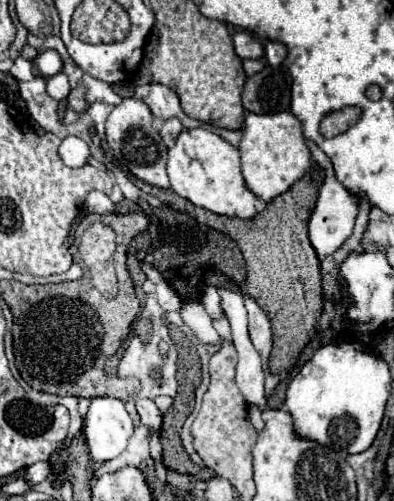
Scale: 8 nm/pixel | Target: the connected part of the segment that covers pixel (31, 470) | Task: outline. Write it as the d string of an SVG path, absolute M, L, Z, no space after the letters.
M39 461L39 463L35 463L35 465L29 465L27 469L25 469L25 473L23 473L23 479L27 481L27 483L41 483L47 475L51 473L51 467L49 467L49 461Z

